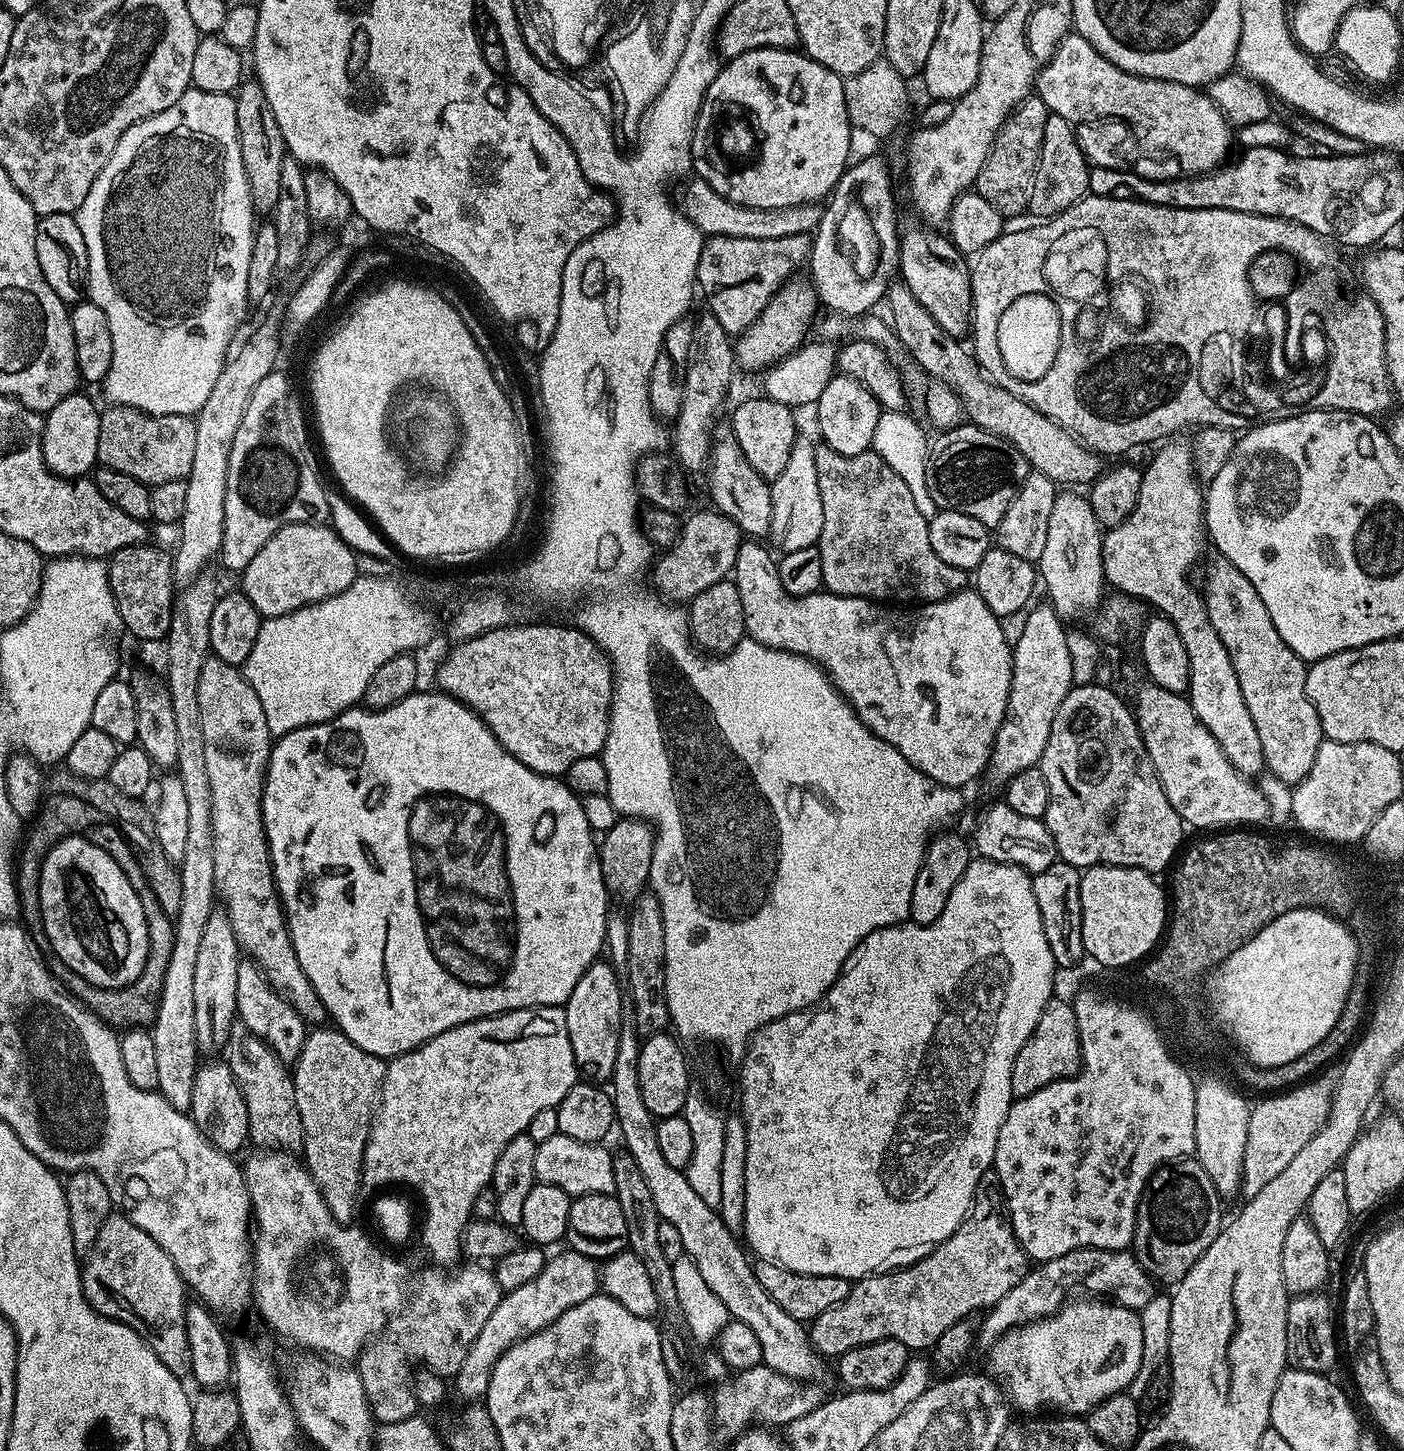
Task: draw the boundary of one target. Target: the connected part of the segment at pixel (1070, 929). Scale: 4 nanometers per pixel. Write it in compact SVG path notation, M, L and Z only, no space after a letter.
M1063 862L1046 866L1046 870L1032 876L1034 898L1038 902L1038 914L1042 914L1042 930L1046 930L1046 942L1050 942L1050 954L1054 954L1057 969L1076 968L1086 960L1082 942L1082 886L1081 869Z

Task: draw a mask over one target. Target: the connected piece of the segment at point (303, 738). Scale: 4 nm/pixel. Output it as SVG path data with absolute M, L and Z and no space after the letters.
M417 690L412 695L402 698L402 702L389 708L375 710L363 706L347 708L333 720L327 720L321 724L311 724L279 737L273 743L272 753L268 759L268 769L264 775L262 822L266 830L266 842L272 863L272 873L276 879L276 889L280 895L280 902L284 905L284 917L288 923L290 938L294 942L294 954L298 954L298 966L302 966L302 970L306 970L306 978L310 978L310 986L314 986L318 998L322 998L322 1006L328 1011L331 1023L344 1032L346 1038L350 1038L350 1042L354 1042L354 1046L375 1056L381 1058L401 1056L430 1042L430 1038L434 1038L454 1026L462 1026L471 1020L484 1020L488 1016L498 1016L501 1012L513 1012L516 1008L563 1006L570 998L570 994L574 994L574 986L578 986L578 978L582 978L584 971L605 951L604 935L610 915L610 909L608 909L610 893L602 878L598 840L591 826L586 822L581 797L572 792L563 779L543 776L530 770L530 766L522 766L522 762L518 762L518 758L514 758L514 754L506 751L502 742L498 742L498 738L494 738L492 729L486 726L486 722L473 708L467 708L461 700L456 700L454 697L446 695L445 692Z

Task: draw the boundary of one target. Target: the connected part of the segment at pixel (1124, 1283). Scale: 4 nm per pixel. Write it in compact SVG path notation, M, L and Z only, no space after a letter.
M1079 1248L1062 1254L1062 1258L1045 1260L1037 1263L1006 1293L1006 1298L999 1300L992 1308L983 1313L980 1330L976 1334L977 1345L981 1349L991 1348L999 1336L1005 1336L1012 1328L1020 1328L1040 1320L1043 1316L1052 1316L1065 1303L1067 1292L1075 1288L1085 1288L1085 1293L1096 1298L1107 1298L1124 1308L1142 1309L1158 1288L1147 1270L1139 1263L1131 1251L1102 1250L1101 1248Z

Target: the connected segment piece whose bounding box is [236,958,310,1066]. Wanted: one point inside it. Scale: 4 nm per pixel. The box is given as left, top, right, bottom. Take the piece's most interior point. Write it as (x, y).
(266, 1012)

